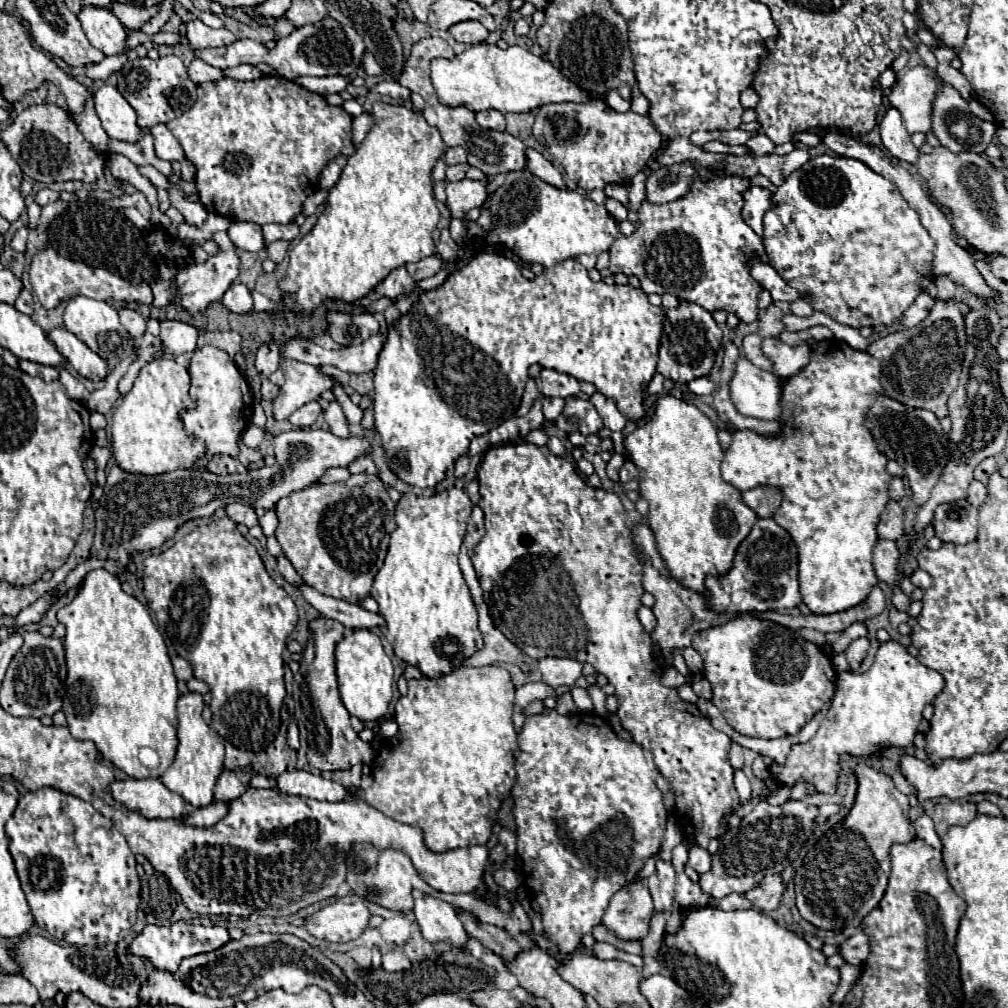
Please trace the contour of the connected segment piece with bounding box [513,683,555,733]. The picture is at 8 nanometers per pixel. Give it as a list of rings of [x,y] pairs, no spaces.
[[[525,683],[523,687],[517,689],[515,707],[513,707],[513,723],[515,723],[517,733],[525,721],[525,715],[523,715],[525,707],[535,699],[547,699],[547,697],[555,697],[555,689],[549,687],[547,683]]]

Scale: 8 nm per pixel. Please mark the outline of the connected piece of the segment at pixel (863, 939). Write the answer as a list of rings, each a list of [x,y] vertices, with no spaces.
[[[859,929],[859,933],[855,933],[851,939],[847,939],[843,945],[841,945],[841,955],[847,963],[851,965],[863,965],[865,959],[869,957],[871,953],[871,947],[869,947],[869,937],[867,933],[863,933]]]

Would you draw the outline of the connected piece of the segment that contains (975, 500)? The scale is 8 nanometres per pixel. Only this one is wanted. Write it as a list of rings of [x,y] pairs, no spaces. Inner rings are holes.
[[[973,481],[973,483],[969,485],[969,491],[967,491],[967,501],[969,501],[971,505],[979,507],[985,499],[987,499],[987,487],[985,487],[983,483],[979,483],[979,481]]]

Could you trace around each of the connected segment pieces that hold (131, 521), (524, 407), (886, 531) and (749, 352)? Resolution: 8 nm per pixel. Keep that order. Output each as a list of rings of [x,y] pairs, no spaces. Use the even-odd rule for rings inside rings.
[[[293,429],[273,435],[273,449],[277,463],[257,471],[215,475],[211,471],[177,469],[163,475],[133,475],[117,465],[107,473],[103,497],[95,509],[95,537],[89,557],[113,559],[121,569],[127,567],[131,557],[143,551],[151,551],[169,541],[177,527],[191,519],[203,519],[215,515],[217,509],[229,503],[251,505],[255,509],[273,509],[275,503],[291,491],[305,489],[323,475],[329,467],[347,467],[355,457],[367,455],[371,445],[367,437],[339,439],[331,431],[323,429]]]
[[[529,379],[529,381],[527,381],[527,385],[525,385],[525,393],[523,393],[523,399],[521,399],[519,415],[527,415],[527,413],[529,413],[529,409],[531,409],[531,405],[533,405],[533,401],[535,401],[539,395],[541,395],[541,391],[537,389],[535,381],[533,381],[533,379]]]
[[[889,499],[877,525],[877,533],[881,539],[893,539],[893,541],[903,535],[903,509],[897,501]]]
[[[747,335],[745,339],[743,339],[743,355],[753,363],[753,365],[757,365],[759,369],[763,369],[763,371],[773,371],[773,363],[771,363],[771,359],[763,353],[763,349],[761,349],[761,337],[759,335]]]

